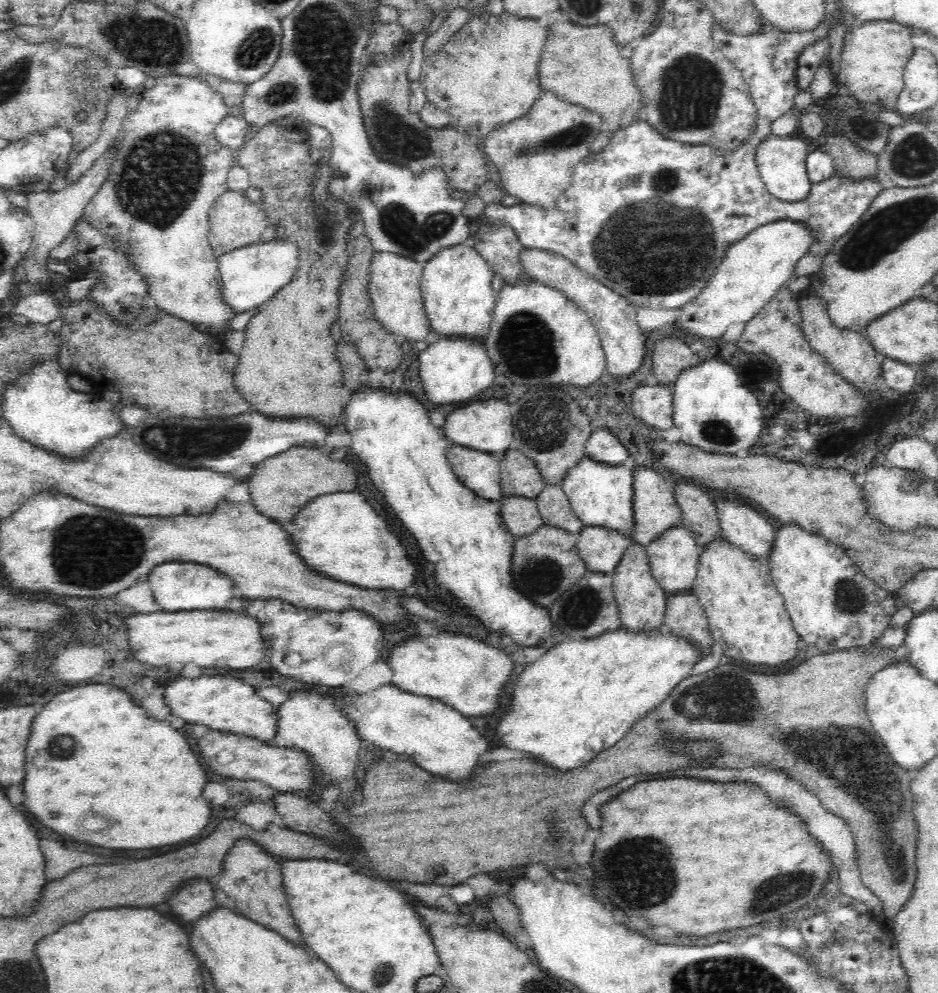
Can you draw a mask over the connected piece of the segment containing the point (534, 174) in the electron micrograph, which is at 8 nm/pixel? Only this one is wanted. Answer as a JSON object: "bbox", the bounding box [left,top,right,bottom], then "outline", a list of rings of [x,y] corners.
{"bbox":[481,92,604,208],"outline":[[[542,92],[538,96],[538,102],[532,104],[526,116],[496,128],[487,135],[481,146],[486,158],[490,160],[489,164],[499,173],[506,194],[516,197],[519,202],[550,208],[556,197],[566,188],[574,167],[590,153],[588,148],[603,131],[602,122],[604,119],[600,113],[560,100],[553,92]]]}

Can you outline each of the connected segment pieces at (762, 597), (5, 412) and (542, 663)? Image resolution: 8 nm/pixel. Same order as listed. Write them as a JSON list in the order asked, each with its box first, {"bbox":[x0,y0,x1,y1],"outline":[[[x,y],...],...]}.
[{"bbox":[691,538,799,670],"outline":[[[724,538],[706,546],[700,558],[691,592],[703,606],[712,638],[722,654],[770,670],[784,668],[798,658],[799,634],[786,610],[783,596],[772,580],[769,566],[756,563],[749,554]]]},{"bbox":[1,359,126,458],"outline":[[[59,359],[34,361],[4,386],[1,414],[24,441],[76,458],[90,452],[100,440],[116,436],[126,426],[110,403],[96,402],[91,394],[72,389],[67,375]]]},{"bbox":[496,627,697,772],"outline":[[[619,627],[616,632],[606,632],[598,638],[584,639],[583,641],[565,639],[555,645],[536,661],[529,664],[518,676],[518,680],[514,682],[514,692],[510,695],[508,706],[504,704],[500,718],[496,722],[496,738],[498,744],[504,746],[506,750],[512,750],[515,754],[522,752],[526,754],[528,759],[533,760],[536,764],[553,768],[558,772],[568,772],[574,768],[580,768],[588,764],[595,756],[598,756],[603,750],[613,747],[627,732],[633,727],[633,724],[642,716],[645,716],[654,708],[658,708],[661,702],[670,694],[670,691],[694,668],[697,662],[697,652],[687,642],[686,638],[678,638],[671,632],[661,628],[654,632],[642,632],[641,634],[630,634]]]}]

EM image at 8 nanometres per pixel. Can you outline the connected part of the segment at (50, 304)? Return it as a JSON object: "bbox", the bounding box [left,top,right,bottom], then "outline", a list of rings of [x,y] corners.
{"bbox":[7,292,59,325],"outline":[[[44,292],[22,297],[7,315],[25,316],[28,321],[41,325],[47,325],[59,316],[54,298]]]}

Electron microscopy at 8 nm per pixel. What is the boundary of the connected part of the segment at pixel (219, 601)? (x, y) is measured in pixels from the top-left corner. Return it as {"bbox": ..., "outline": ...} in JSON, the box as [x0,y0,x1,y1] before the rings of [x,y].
{"bbox":[148,563,235,612],"outline":[[[169,563],[152,570],[148,578],[154,598],[162,612],[188,612],[194,610],[217,610],[227,612],[232,604],[232,588],[235,584],[230,577],[219,574],[207,567],[191,563]]]}

